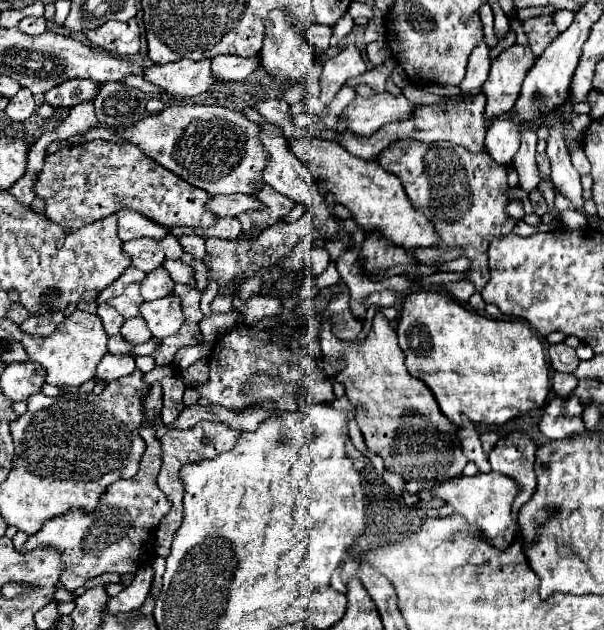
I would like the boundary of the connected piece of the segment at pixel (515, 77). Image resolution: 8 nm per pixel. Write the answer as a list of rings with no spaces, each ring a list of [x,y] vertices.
[[[510,46],[496,60],[492,60],[488,80],[482,86],[486,96],[484,120],[490,122],[512,110],[516,98],[520,96],[520,84],[526,78],[526,72],[536,62],[536,56],[530,48]]]

